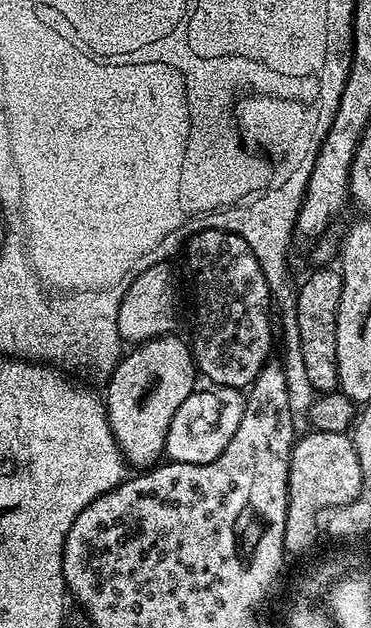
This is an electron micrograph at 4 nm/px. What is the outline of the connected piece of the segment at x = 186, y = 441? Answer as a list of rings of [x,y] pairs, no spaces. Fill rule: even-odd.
[[[205,388],[209,389],[195,389],[171,419],[165,440],[165,453],[170,460],[200,465],[214,462],[239,429],[239,422],[245,410],[244,394],[235,388]]]

